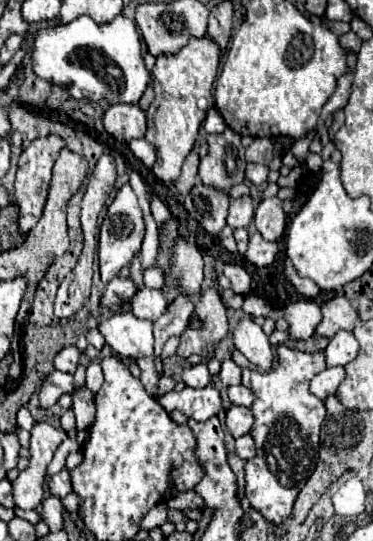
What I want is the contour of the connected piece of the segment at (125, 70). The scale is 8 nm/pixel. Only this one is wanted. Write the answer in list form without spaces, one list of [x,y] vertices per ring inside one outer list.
[[[80,16],[70,24],[60,24],[54,28],[40,30],[34,40],[34,72],[40,78],[50,80],[52,84],[64,86],[70,90],[74,98],[88,98],[88,100],[106,100],[108,104],[138,104],[140,96],[144,94],[146,86],[150,84],[150,72],[144,66],[142,58],[142,46],[140,46],[140,35],[136,28],[135,22],[116,16],[112,22],[98,26],[90,16]]]

